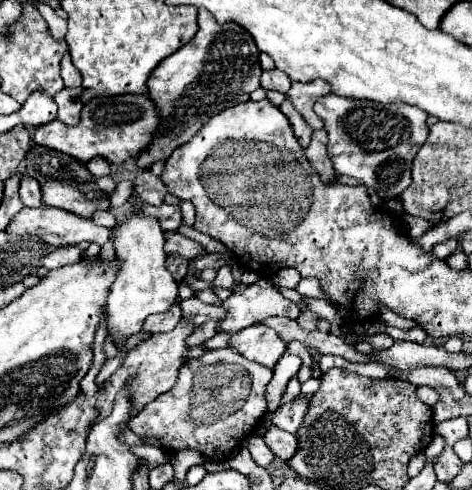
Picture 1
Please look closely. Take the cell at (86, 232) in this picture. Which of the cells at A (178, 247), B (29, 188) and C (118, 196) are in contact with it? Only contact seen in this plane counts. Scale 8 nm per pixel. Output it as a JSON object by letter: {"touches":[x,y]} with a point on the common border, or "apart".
{"A":"apart","B":{"touches":[33,206]},"C":"apart"}

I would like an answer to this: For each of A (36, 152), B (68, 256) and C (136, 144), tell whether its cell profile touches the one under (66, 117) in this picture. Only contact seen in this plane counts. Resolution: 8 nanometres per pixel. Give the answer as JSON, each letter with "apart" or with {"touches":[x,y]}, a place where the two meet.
{"A":"apart","B":"apart","C":{"touches":[72,125]}}

